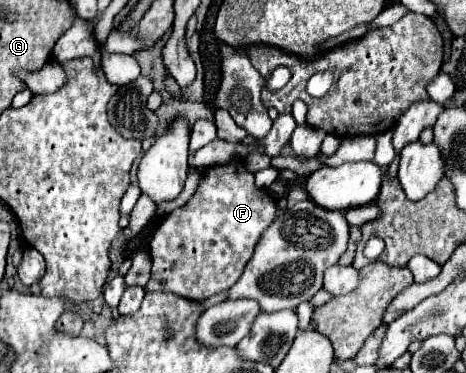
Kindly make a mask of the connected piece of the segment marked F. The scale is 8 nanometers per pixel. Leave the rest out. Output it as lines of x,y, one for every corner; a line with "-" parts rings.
231,161
227,165
207,167
197,193
183,207
175,209
161,221
149,243
153,269
145,291
167,291
185,299
205,301
211,295
227,291
241,277
247,261
255,253
257,241
261,239
263,231
275,221
277,211
273,197
267,191
257,189
253,175
241,165
241,161

